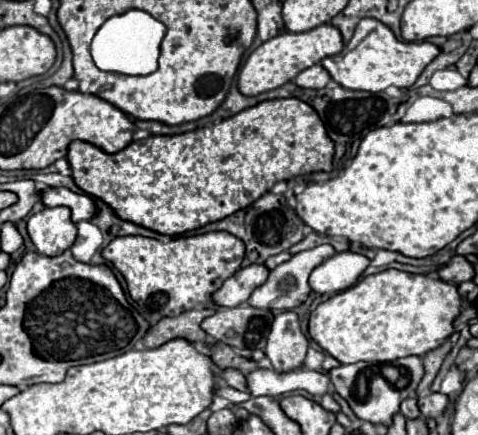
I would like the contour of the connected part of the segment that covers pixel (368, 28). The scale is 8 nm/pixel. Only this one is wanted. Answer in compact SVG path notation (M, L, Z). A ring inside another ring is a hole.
M362 18L354 30L354 36L336 56L322 60L322 66L330 72L332 80L348 90L382 92L388 86L410 88L422 70L440 54L440 48L432 42L402 42L394 32L376 18Z

